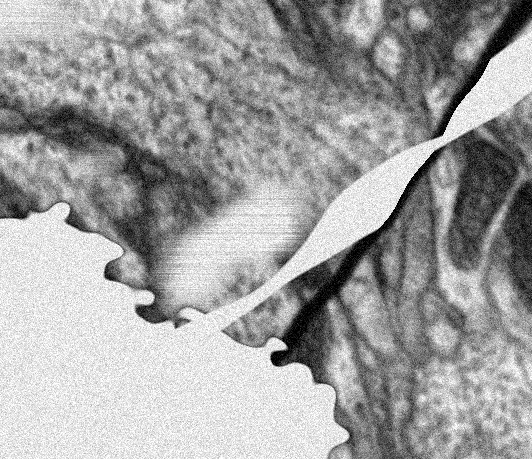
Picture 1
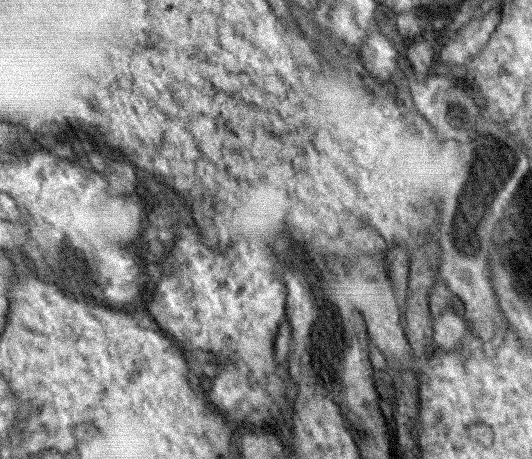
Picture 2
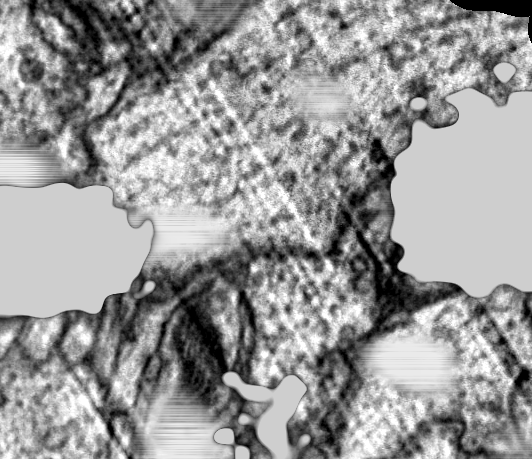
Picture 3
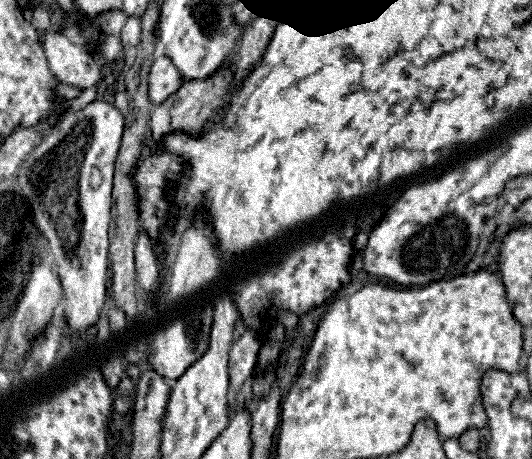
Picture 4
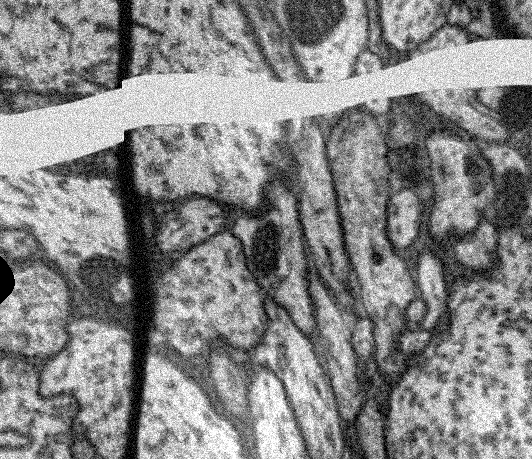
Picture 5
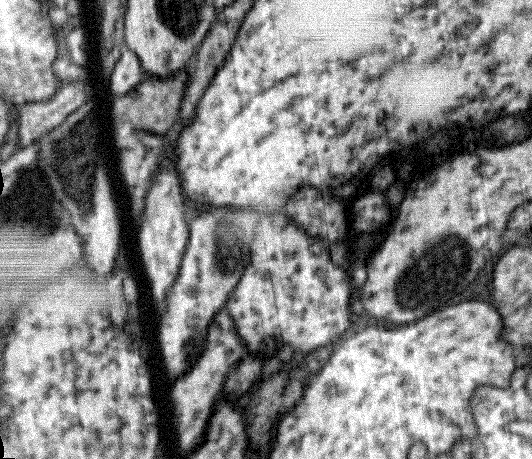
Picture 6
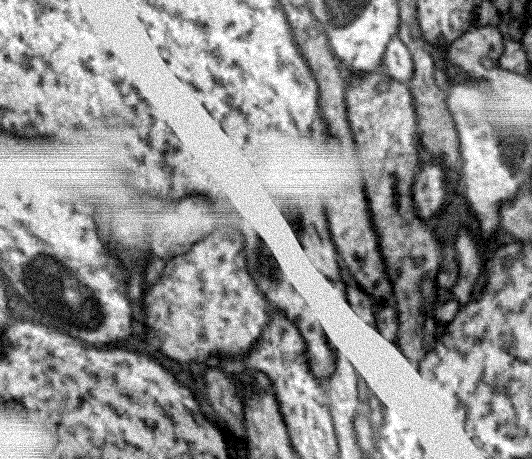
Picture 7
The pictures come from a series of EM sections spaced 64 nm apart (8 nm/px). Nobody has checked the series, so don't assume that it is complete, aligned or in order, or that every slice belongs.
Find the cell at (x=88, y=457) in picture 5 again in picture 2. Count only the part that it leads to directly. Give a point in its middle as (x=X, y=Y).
(x=51, y=458)

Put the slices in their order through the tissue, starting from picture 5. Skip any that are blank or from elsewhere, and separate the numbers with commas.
5, 7, 6, 4, 1, 2, 3

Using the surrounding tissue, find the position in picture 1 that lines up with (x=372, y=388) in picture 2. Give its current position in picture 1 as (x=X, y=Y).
(x=364, y=391)

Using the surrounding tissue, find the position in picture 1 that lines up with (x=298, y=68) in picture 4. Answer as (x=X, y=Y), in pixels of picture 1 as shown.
(x=244, y=36)

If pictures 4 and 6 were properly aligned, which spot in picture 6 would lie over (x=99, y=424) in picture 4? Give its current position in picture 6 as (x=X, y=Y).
(x=145, y=449)

